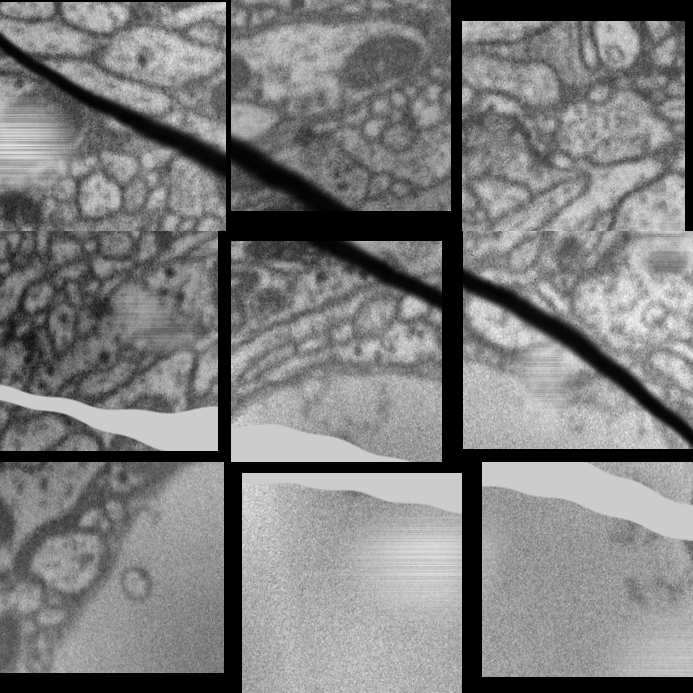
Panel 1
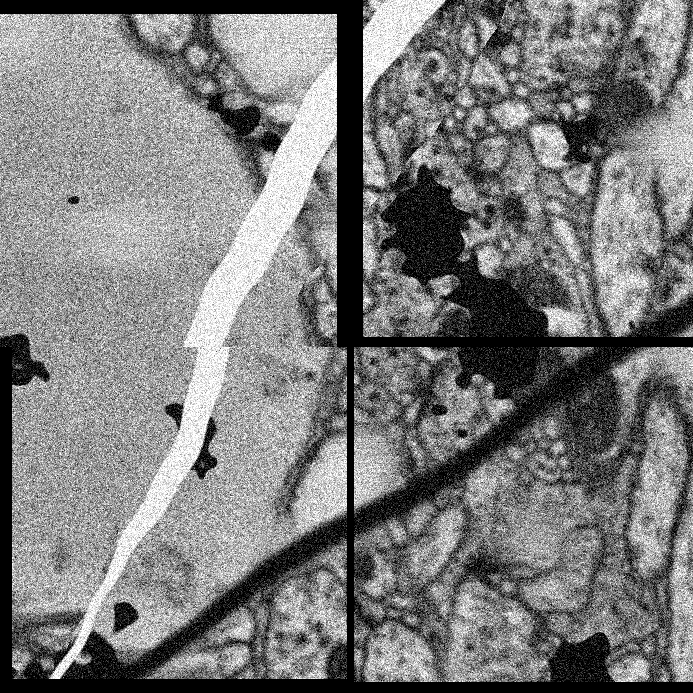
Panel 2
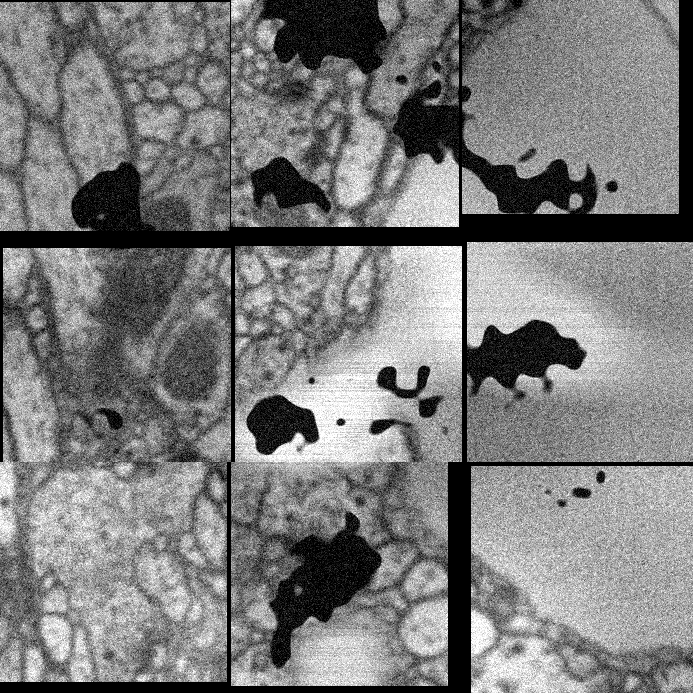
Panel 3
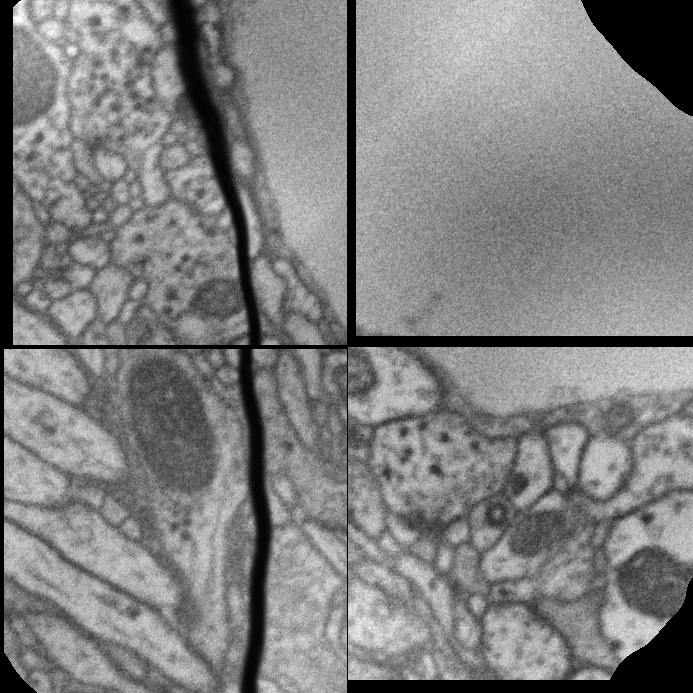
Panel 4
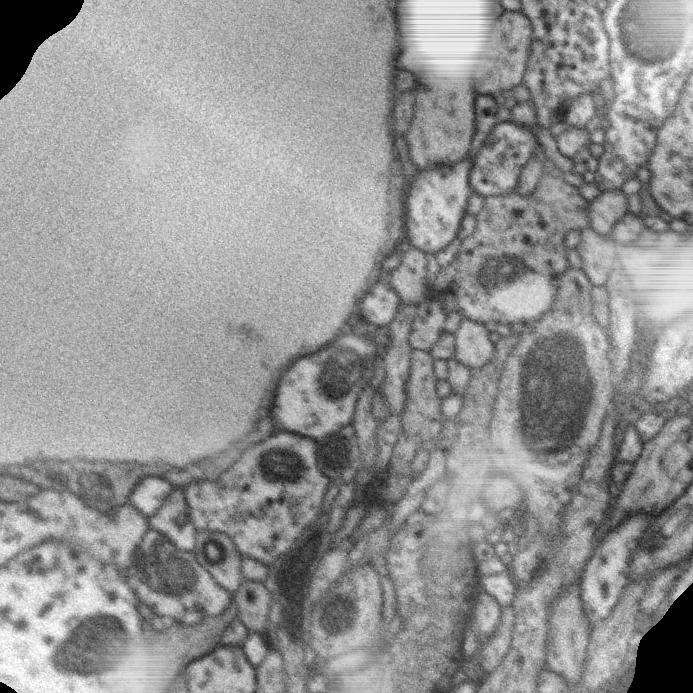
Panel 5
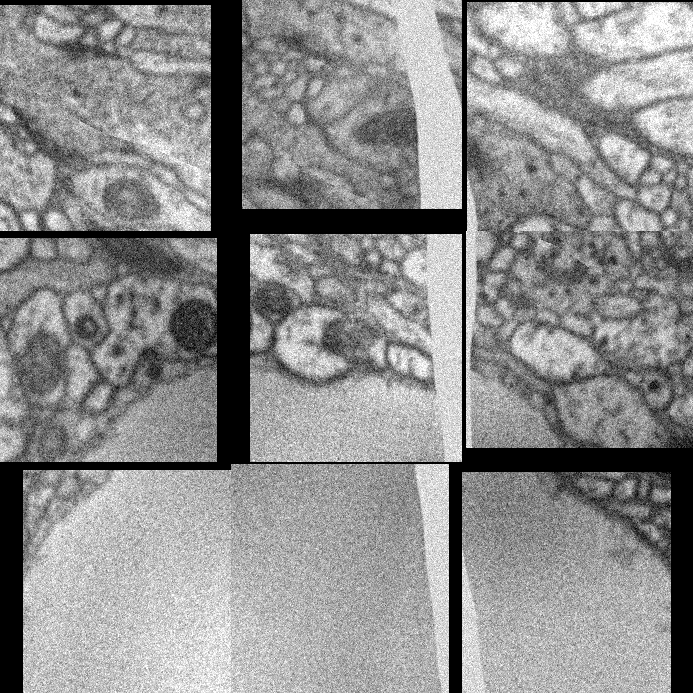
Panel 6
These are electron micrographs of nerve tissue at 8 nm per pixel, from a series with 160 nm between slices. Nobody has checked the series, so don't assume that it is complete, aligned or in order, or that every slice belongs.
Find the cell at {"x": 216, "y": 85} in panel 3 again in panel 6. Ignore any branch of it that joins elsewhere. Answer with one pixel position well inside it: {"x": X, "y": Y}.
{"x": 644, "y": 227}

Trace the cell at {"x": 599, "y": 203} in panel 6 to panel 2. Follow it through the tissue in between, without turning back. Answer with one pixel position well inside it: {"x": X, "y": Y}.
{"x": 489, "y": 153}

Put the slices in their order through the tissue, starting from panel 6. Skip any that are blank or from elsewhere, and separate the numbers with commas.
6, 5, 4, 3, 2, 1

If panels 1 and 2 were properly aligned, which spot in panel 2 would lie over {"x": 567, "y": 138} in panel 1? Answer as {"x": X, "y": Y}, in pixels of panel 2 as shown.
{"x": 504, "y": 601}

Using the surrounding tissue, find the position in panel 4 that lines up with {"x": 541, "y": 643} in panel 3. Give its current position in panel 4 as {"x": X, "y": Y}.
{"x": 679, "y": 420}

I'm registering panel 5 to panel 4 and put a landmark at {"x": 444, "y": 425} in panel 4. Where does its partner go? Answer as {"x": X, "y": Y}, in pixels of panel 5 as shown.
{"x": 249, "y": 456}

